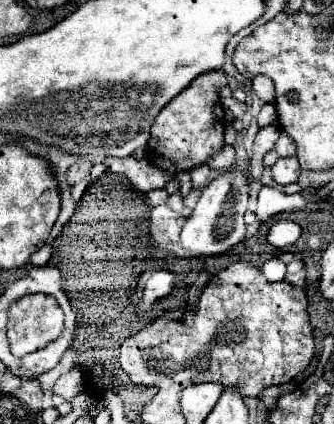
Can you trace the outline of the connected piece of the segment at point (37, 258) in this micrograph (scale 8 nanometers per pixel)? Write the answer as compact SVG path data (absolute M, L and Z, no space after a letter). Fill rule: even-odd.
M45 244L45 246L41 246L41 248L31 256L31 262L33 262L35 266L43 266L43 264L49 262L49 258L51 258L51 246Z

